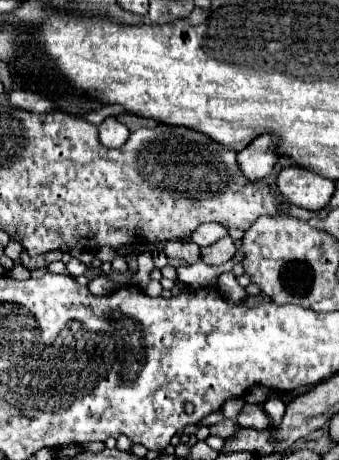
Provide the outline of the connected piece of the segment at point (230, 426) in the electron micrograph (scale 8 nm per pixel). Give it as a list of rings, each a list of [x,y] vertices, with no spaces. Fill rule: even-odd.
[[[225,418],[225,420],[219,422],[219,424],[209,426],[211,434],[213,434],[213,436],[221,436],[223,440],[227,440],[229,436],[233,436],[233,432],[237,432],[239,428],[241,428],[241,426],[237,424],[237,420],[229,420],[229,418]]]

